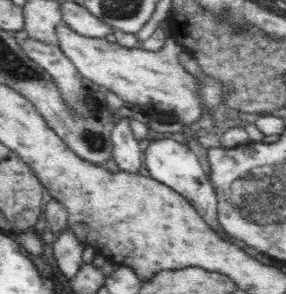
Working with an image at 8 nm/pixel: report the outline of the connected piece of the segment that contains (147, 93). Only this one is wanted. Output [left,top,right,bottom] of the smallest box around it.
[56,22,200,124]

